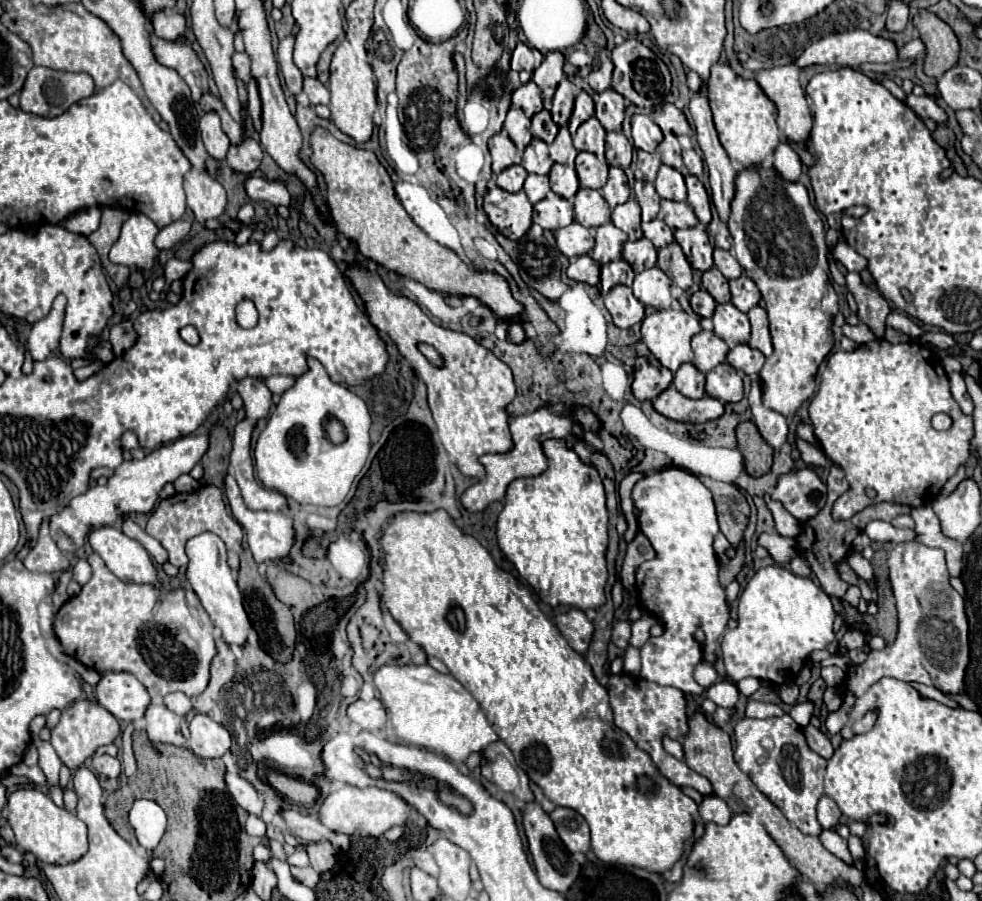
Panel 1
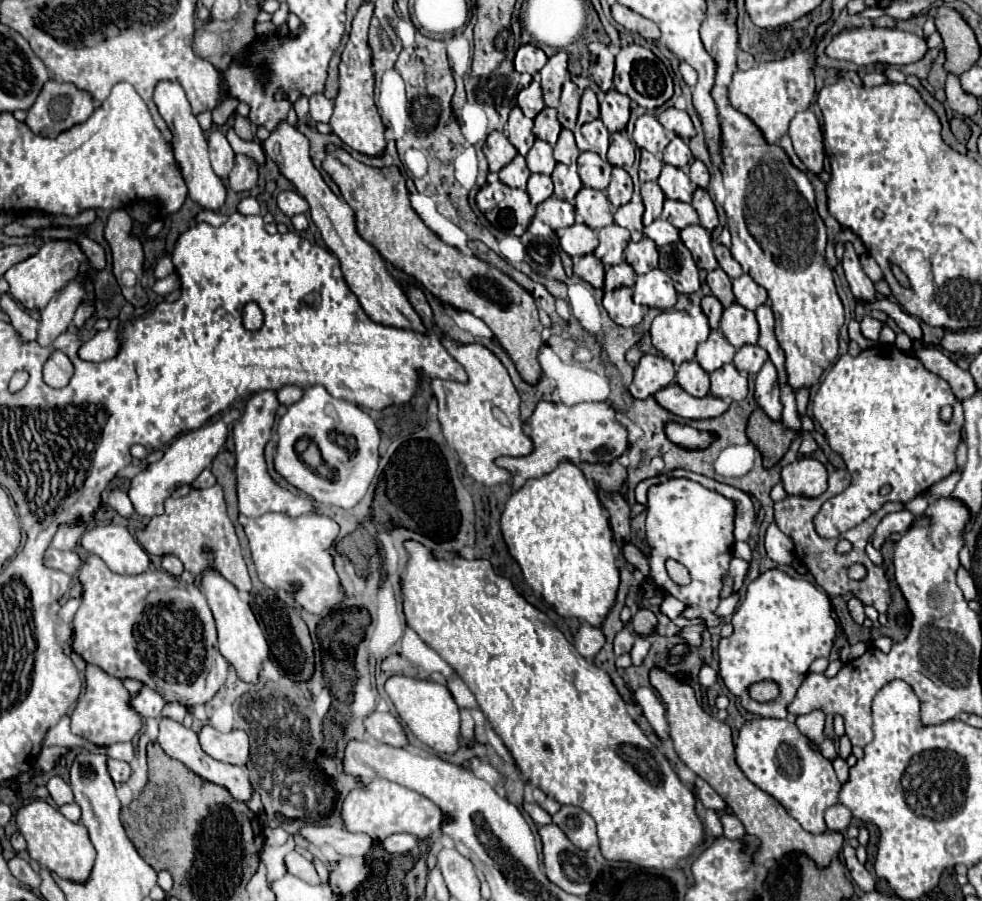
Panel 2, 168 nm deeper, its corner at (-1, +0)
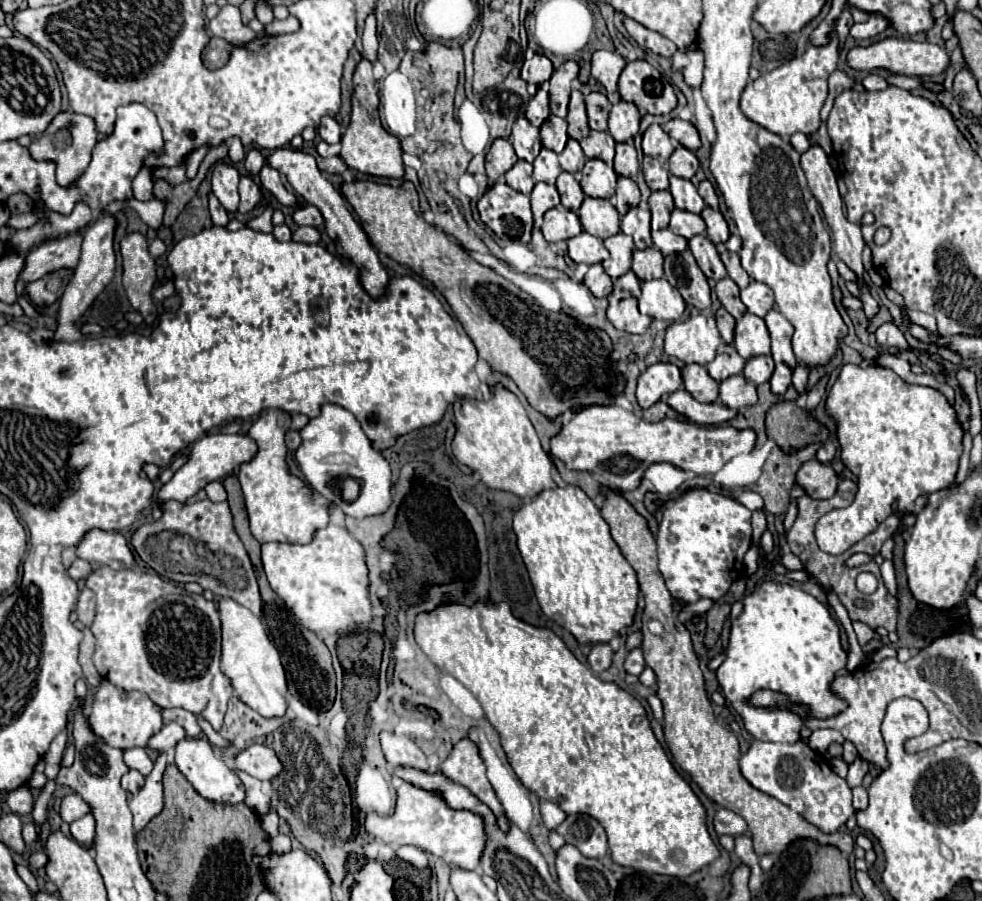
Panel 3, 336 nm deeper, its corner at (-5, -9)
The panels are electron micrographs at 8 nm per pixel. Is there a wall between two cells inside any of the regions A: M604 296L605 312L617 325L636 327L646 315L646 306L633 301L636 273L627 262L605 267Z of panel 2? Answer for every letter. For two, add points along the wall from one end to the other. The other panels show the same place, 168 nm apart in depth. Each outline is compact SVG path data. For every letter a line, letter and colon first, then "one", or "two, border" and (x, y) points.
A: two, border (633, 288), (619, 286), (607, 289), (604, 292)

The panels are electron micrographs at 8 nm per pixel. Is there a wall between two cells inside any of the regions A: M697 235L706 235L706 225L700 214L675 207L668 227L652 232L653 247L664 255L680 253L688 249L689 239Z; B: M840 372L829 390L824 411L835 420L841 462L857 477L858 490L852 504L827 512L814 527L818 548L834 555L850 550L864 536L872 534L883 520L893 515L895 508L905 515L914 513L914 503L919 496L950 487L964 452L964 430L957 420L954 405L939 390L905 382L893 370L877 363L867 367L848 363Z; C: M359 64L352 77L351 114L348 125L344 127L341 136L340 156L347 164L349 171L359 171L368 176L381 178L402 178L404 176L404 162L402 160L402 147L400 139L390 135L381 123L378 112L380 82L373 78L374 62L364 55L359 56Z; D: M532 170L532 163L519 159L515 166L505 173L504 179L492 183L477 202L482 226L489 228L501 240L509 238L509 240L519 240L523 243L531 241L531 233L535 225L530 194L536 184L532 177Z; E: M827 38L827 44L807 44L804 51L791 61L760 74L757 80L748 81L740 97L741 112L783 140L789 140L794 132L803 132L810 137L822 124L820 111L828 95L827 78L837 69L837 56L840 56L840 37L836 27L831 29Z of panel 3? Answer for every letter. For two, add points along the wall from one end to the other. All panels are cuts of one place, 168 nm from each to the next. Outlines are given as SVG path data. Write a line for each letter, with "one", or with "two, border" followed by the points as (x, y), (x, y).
A: two, border (667, 229), (681, 235), (687, 241)
B: one
C: one
D: two, border (504, 179), (510, 187), (529, 196)
E: one

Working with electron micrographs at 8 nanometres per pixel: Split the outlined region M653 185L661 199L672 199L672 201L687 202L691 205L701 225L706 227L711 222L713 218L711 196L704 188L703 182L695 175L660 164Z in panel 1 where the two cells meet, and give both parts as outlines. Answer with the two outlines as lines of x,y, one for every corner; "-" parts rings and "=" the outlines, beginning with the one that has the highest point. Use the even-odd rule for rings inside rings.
660,164
653,185
655,185
656,193
661,199
687,202
684,171
678,171
669,165
=
684,173
684,180
687,187
687,203
695,213
695,217
703,226
707,226
713,218
711,213
711,196
704,188
703,182
692,174

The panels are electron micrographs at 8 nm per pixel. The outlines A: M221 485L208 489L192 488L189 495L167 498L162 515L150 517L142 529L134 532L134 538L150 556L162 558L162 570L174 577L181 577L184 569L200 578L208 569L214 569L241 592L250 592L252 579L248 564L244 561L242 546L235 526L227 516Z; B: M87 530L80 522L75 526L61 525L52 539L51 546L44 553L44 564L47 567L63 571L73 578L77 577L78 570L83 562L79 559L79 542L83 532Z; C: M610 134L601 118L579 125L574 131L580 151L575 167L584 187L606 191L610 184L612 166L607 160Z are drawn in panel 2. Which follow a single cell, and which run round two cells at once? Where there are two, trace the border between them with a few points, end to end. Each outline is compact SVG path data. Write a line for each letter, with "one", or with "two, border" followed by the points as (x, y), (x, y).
A: two, border (161, 557), (165, 554), (172, 554), (182, 563), (184, 568)
B: two, border (51, 546), (60, 549), (76, 550)
C: two, border (580, 153), (594, 151), (606, 160)

